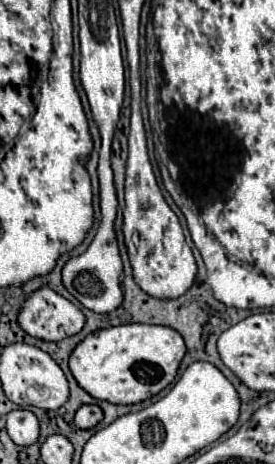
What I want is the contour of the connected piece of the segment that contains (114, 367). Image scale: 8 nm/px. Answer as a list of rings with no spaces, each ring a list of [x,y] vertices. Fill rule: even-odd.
[[[119,325],[99,329],[87,335],[69,357],[69,369],[81,389],[95,399],[115,405],[133,405],[151,399],[165,389],[177,375],[179,363],[185,355],[181,335],[163,325]]]

